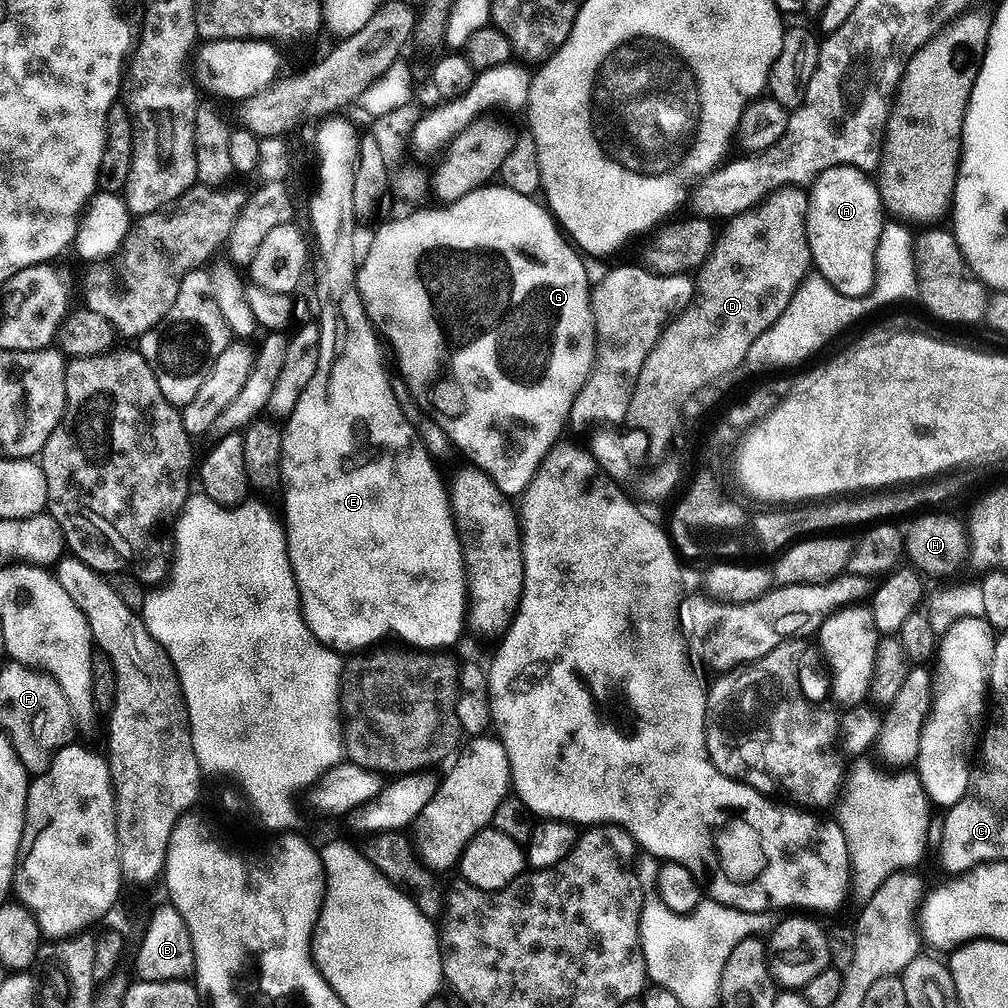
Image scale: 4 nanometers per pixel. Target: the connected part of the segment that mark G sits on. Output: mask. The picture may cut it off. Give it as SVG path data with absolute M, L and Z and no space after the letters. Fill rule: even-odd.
M499 182L489 183L482 188L476 188L470 194L466 194L460 200L454 200L445 203L440 208L420 208L417 212L412 212L409 216L400 216L397 220L388 220L376 233L372 236L372 241L368 244L368 253L363 253L362 259L359 261L356 270L356 284L360 287L360 296L366 302L368 307L368 318L372 321L372 327L377 333L392 347L392 352L396 355L395 366L401 378L405 380L406 386L410 388L410 393L417 399L421 406L421 410L438 424L445 431L449 441L453 445L456 444L469 456L471 463L475 467L480 468L491 478L494 486L498 486L498 490L502 490L502 494L509 498L519 497L520 493L526 490L528 483L534 478L534 474L538 470L538 466L543 462L544 456L554 447L561 439L560 436L564 432L564 423L569 423L572 407L574 406L574 398L578 394L578 390L582 390L582 386L586 382L586 378L592 369L592 360L596 357L596 327L592 321L592 298L590 295L590 279L588 280L588 268L584 265L585 257L570 243L567 235L562 231L556 222L556 217L548 211L547 207L539 199L527 196L526 194L518 194L514 190L505 188Z

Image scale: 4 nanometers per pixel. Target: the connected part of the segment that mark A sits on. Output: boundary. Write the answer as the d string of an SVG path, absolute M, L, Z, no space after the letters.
M848 164L846 166L834 166L830 170L822 170L822 174L818 174L816 179L812 181L807 189L808 194L808 213L806 214L806 238L810 246L810 254L812 255L812 268L819 275L826 278L826 282L830 282L830 286L834 286L834 290L838 290L838 294L843 296L864 296L869 291L873 281L875 280L875 264L876 264L876 246L878 238L882 234L886 223L886 213L883 204L880 202L880 192L877 190L873 177L869 173L852 168Z

